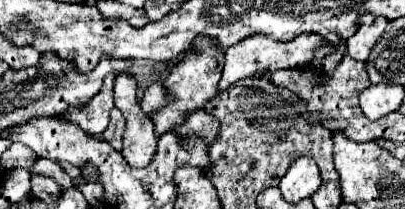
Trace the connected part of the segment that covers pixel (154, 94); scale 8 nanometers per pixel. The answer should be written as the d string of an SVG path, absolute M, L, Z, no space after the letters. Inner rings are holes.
M155 82L145 90L143 100L141 100L141 108L145 114L151 114L151 110L155 110L155 108L163 108L163 104L167 104L167 100L169 100L169 96L165 96L163 84Z

